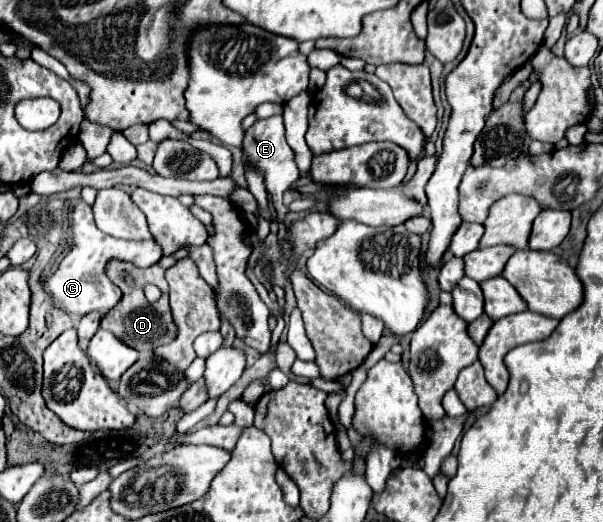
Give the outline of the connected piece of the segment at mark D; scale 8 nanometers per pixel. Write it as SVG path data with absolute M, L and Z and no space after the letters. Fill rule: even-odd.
M109 261L107 263L107 269L105 269L105 273L107 273L107 277L111 279L111 281L115 281L117 285L119 285L119 289L123 291L123 297L121 297L121 301L109 311L109 313L105 313L103 315L103 321L101 321L101 329L107 329L107 331L111 331L111 333L115 333L115 337L119 337L119 341L123 341L125 345L129 345L129 347L133 347L133 349L137 349L137 351L153 351L157 345L165 345L165 343L171 343L173 339L175 339L175 335L177 335L177 327L175 327L175 323L173 323L173 319L171 319L171 307L169 307L169 285L167 285L167 281L165 281L165 277L163 277L163 267L159 267L159 265L151 265L151 267L147 267L147 269L141 269L141 267L135 267L135 265L131 265L131 263L127 263L127 261ZM121 271L127 271L133 279L135 279L135 287L129 287L129 285L125 285L123 281L121 281ZM145 285L157 285L161 291L163 291L163 295L161 295L161 299L157 301L157 303L149 303L147 299L145 299L145 293L143 293L143 287Z

